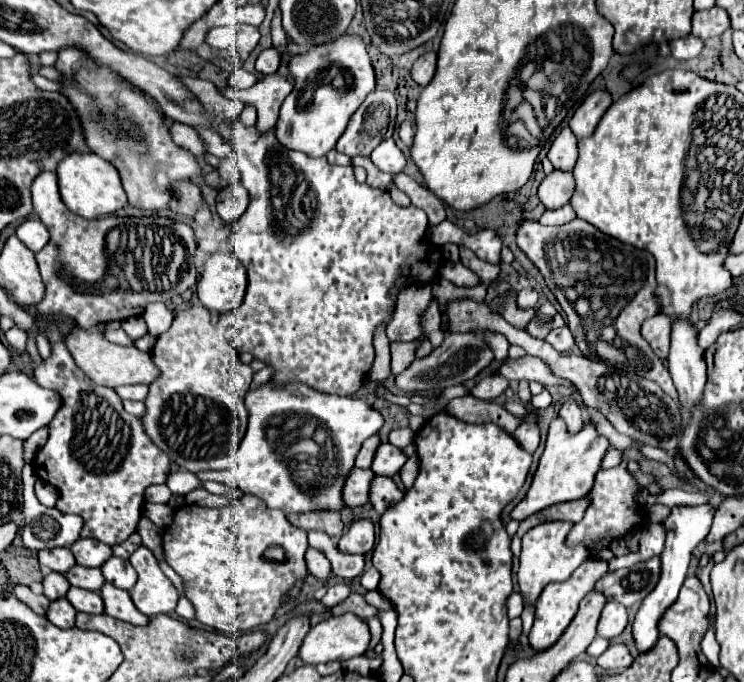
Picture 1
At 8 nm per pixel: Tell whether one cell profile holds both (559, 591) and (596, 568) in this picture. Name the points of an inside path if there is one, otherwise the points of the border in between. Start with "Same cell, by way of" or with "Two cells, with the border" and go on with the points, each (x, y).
Same cell, by way of (574, 594)

